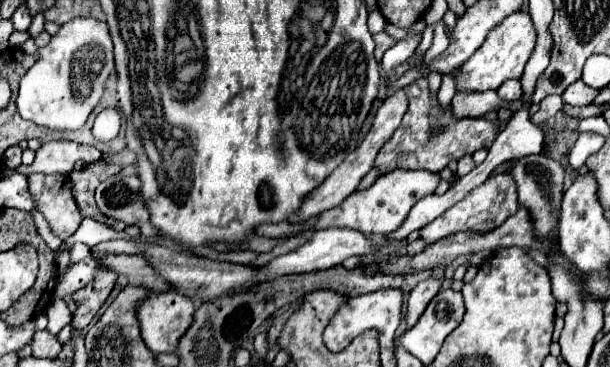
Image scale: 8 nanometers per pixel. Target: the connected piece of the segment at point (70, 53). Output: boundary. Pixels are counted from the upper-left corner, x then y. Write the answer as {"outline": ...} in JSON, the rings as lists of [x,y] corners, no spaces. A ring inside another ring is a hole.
{"outline":[[[78,16],[78,18],[72,18],[70,22],[62,24],[58,34],[52,36],[52,40],[46,48],[38,50],[34,40],[28,40],[28,42],[24,42],[22,50],[28,54],[38,54],[38,62],[20,80],[20,92],[16,98],[20,116],[24,120],[32,120],[34,124],[46,126],[52,130],[78,130],[80,126],[84,126],[86,118],[90,116],[90,112],[94,110],[94,106],[98,104],[98,100],[102,96],[104,82],[108,80],[108,74],[114,70],[112,40],[110,40],[108,24],[94,20],[94,18],[80,18]],[[82,50],[90,52],[90,64],[94,64],[96,60],[100,62],[100,66],[90,66],[90,72],[86,72],[92,80],[92,88],[86,98],[74,94],[74,90],[72,90],[72,74],[82,74],[78,64],[88,62],[86,56],[82,60],[76,56]],[[92,70],[98,70],[98,72],[92,74]]]}

